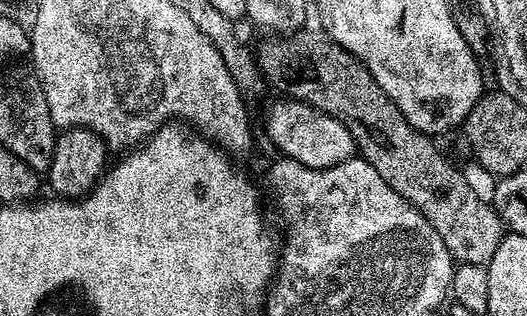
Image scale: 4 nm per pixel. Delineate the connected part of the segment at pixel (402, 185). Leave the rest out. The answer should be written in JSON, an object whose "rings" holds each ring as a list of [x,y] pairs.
{"rings":[[[303,29],[290,35],[266,37],[256,47],[263,80],[283,96],[297,99],[336,117],[352,133],[357,154],[367,159],[388,181],[390,188],[404,197],[440,233],[444,245],[458,263],[485,265],[500,249],[504,234],[501,216],[470,188],[470,183],[438,152],[431,136],[408,125],[396,105],[376,85],[372,73],[351,51],[345,51],[321,29]]]}

